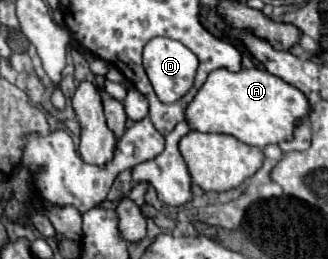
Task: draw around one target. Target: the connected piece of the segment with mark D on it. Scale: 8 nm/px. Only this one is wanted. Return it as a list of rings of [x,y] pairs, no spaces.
[[[154,37],[144,47],[144,69],[148,73],[148,79],[150,79],[156,95],[158,95],[158,99],[162,103],[176,103],[194,85],[194,77],[196,77],[196,69],[198,69],[198,57],[194,53],[190,53],[190,49],[186,49],[186,45],[182,45],[180,41],[174,41],[168,37]]]

